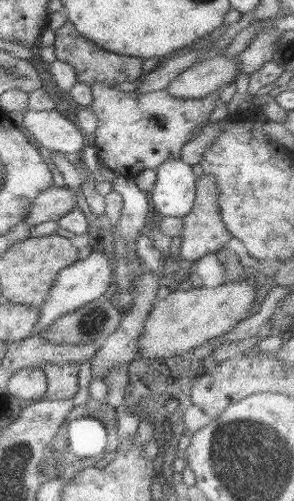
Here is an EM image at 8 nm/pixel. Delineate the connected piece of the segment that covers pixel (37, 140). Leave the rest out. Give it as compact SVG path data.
M56 109L24 111L22 130L37 146L50 152L71 155L89 151L84 134Z

